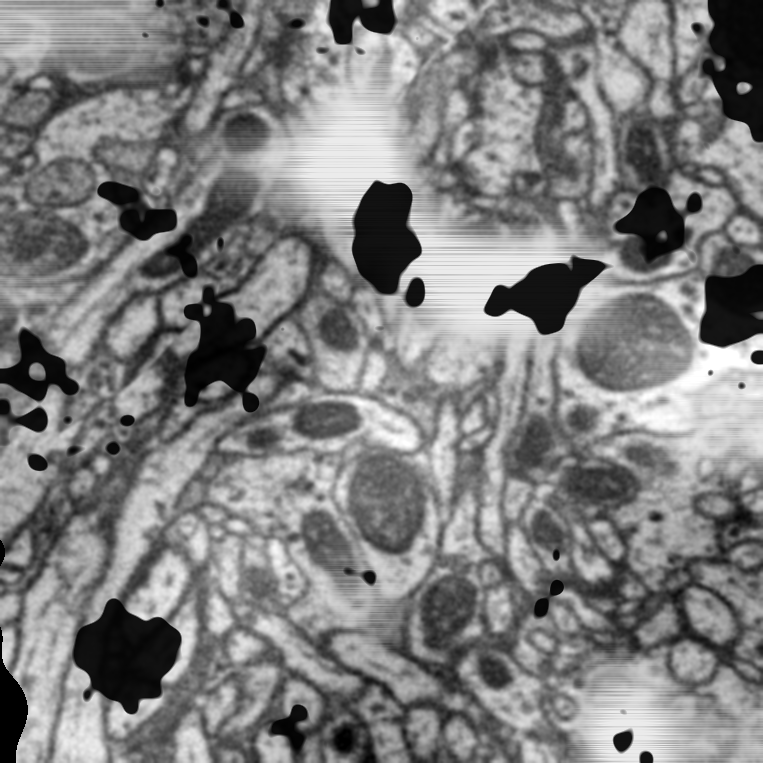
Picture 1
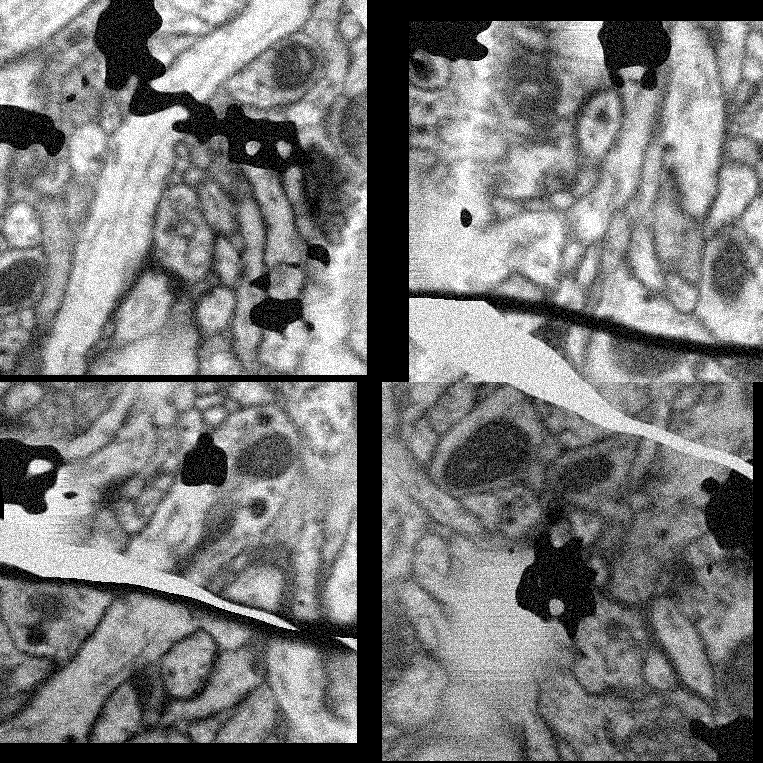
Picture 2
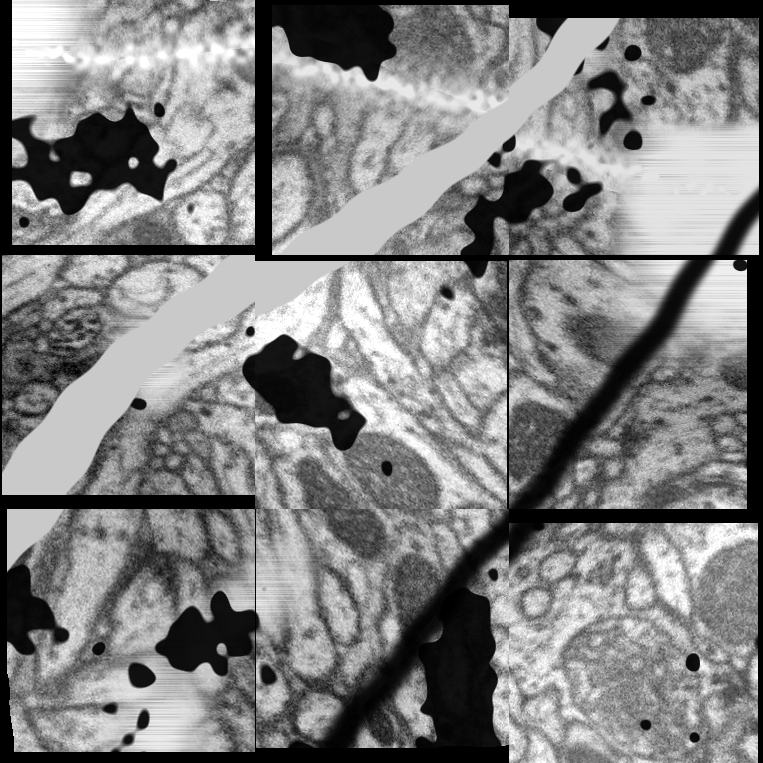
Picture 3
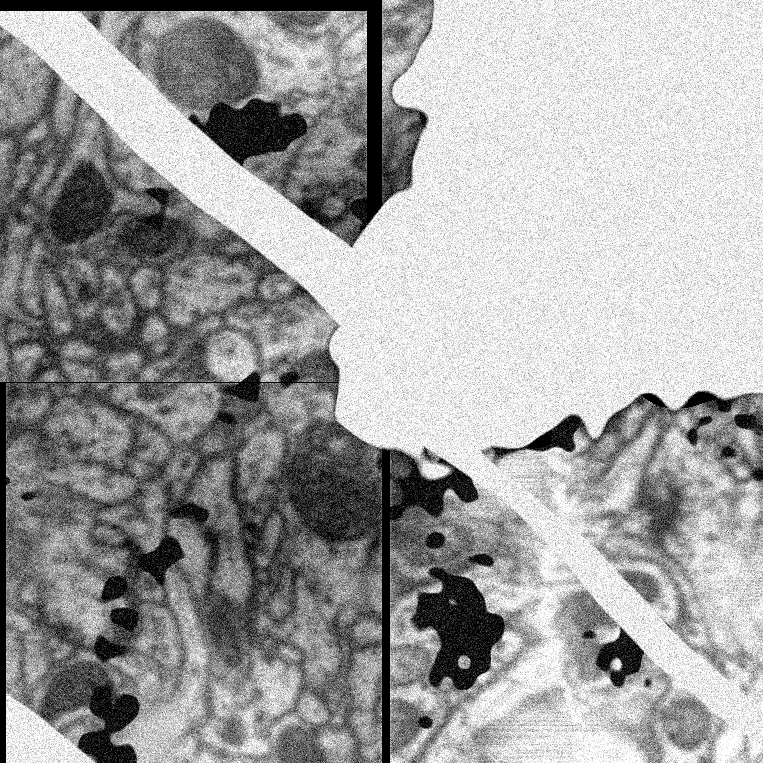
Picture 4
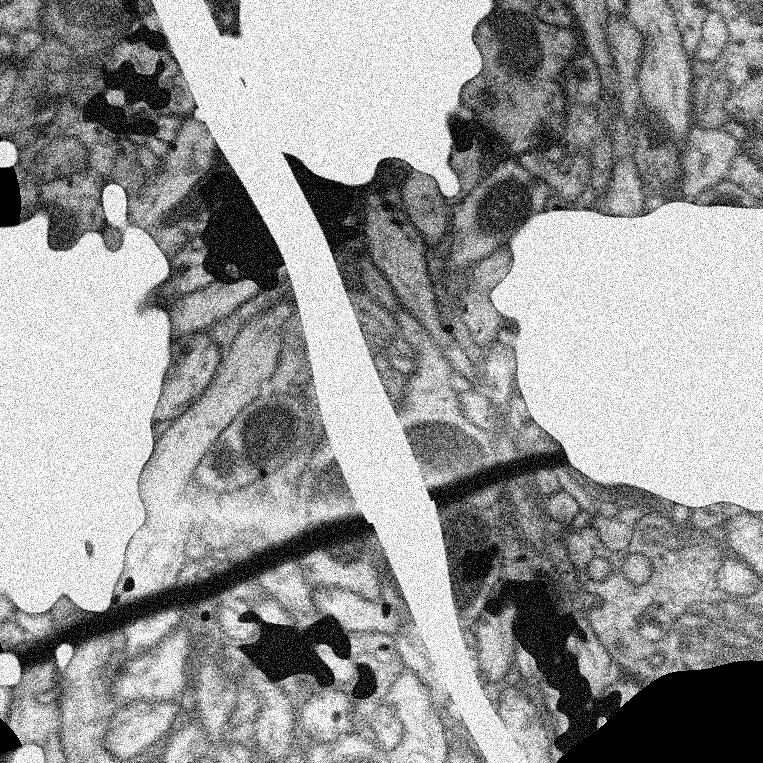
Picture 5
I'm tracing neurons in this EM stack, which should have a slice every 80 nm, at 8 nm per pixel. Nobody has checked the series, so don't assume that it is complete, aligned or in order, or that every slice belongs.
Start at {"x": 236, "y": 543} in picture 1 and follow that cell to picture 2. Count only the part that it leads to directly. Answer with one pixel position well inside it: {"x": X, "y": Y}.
{"x": 218, "y": 210}

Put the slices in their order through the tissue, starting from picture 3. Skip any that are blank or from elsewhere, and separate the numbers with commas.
3, 2, 5, 4, 1

